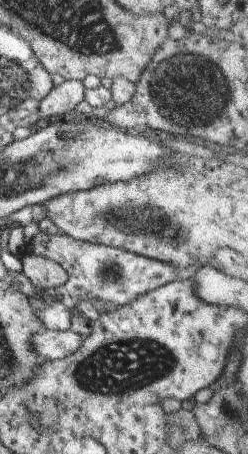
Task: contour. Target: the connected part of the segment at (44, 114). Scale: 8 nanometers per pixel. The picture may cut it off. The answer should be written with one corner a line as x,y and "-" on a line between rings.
65,80
53,86
51,91
39,102
38,114
47,121
53,115
66,115
75,112
75,107
84,100
82,80

